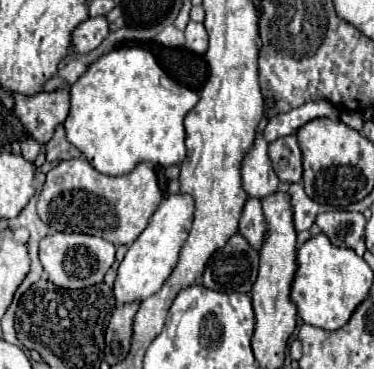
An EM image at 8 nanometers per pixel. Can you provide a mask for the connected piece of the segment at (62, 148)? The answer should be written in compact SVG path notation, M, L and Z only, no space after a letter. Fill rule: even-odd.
M58 126L54 138L46 144L46 160L48 162L52 162L52 160L70 160L70 158L78 158L78 156L80 156L80 150L74 148L66 140L62 126Z

